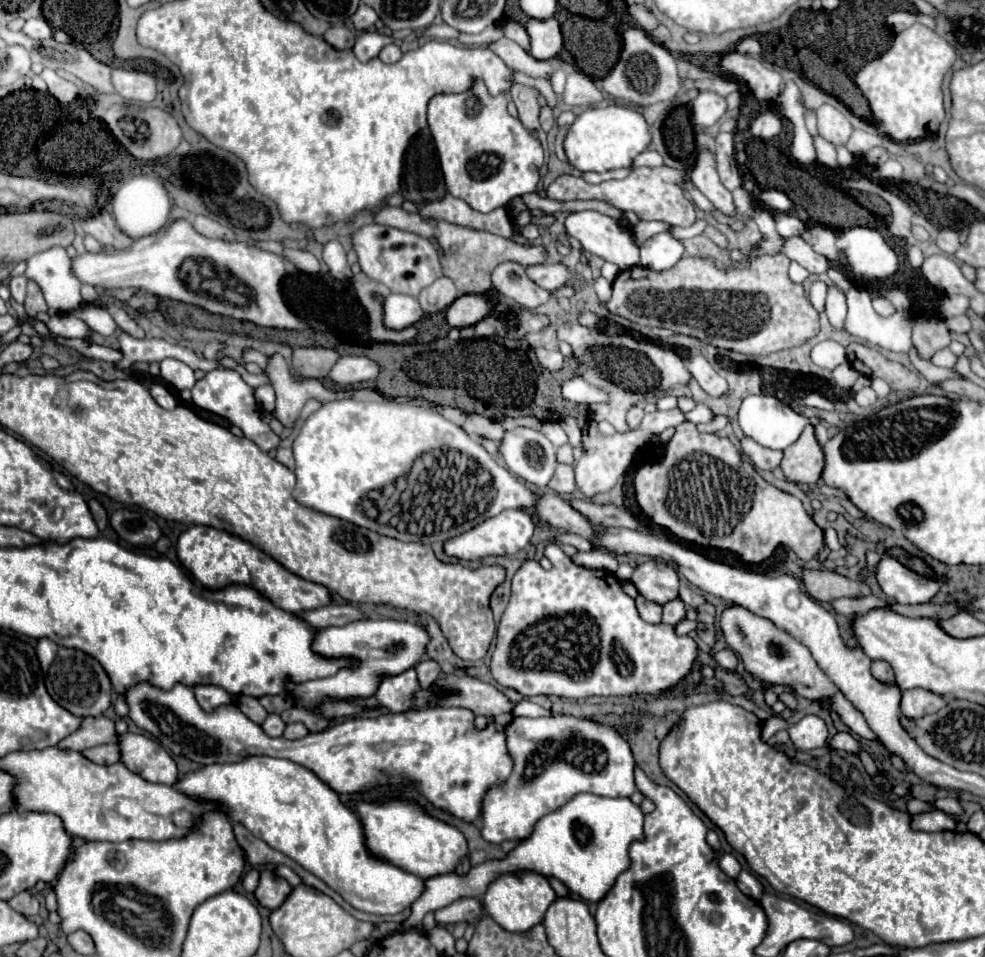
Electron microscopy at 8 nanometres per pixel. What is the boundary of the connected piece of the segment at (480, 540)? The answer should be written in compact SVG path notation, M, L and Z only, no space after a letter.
M507 510L499 516L485 520L483 524L477 524L475 528L447 540L443 544L443 552L447 556L453 556L457 560L481 560L485 556L505 556L505 554L517 554L523 550L533 536L533 520L525 512Z

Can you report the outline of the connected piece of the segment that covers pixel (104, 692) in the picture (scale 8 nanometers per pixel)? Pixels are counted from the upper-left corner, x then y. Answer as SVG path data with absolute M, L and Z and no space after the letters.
M41 638L35 646L41 672L45 674L45 686L49 696L75 716L101 716L111 704L111 682L103 666L81 650L63 648L47 638Z

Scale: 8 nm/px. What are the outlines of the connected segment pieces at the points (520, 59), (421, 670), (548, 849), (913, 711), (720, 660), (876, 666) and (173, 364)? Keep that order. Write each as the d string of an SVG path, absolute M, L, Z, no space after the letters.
M499 38L495 42L491 42L487 48L491 48L497 56L503 58L505 64L511 64L511 68L515 68L517 72L525 72L529 76L549 76L553 72L553 66L549 62L541 62L535 60L531 54L527 54L519 44L515 44L509 38Z
M423 660L423 662L419 662L417 666L415 666L415 670L417 670L417 676L419 676L419 682L423 684L423 686L429 686L429 684L433 684L439 676L441 676L441 666L439 666L439 662L435 662L435 660Z
M577 794L567 804L555 812L543 816L529 838L521 840L505 858L487 860L469 870L467 876L455 872L435 876L425 880L423 896L411 906L411 916L403 922L405 930L423 930L425 912L443 908L457 898L473 896L481 898L489 884L503 874L523 874L535 872L545 878L561 880L573 894L585 902L601 902L613 888L619 874L631 868L629 846L633 842L643 842L643 812L629 798L603 798L595 794Z
M913 688L913 690L903 692L901 712L905 716L919 718L919 716L925 716L925 714L937 712L945 704L947 704L947 700L941 694L935 694L931 690L923 690L923 688Z
M723 650L721 654L715 654L713 658L717 660L717 664L721 668L735 668L735 664L737 664L737 658L735 658L735 654L731 650Z
M875 660L873 666L871 666L871 674L873 674L879 682L883 682L883 684L895 684L891 666L889 666L885 660Z
M165 358L165 360L159 362L159 368L161 368L161 378L167 384L175 386L177 390L193 388L195 374L193 374L193 370L187 364L183 364L179 360L173 360L173 358Z

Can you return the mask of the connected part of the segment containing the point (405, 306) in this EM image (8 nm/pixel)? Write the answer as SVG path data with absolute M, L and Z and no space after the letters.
M407 294L385 296L383 310L385 310L383 322L391 330L403 330L407 326L413 326L423 316L423 310L421 310L417 298L407 296Z

